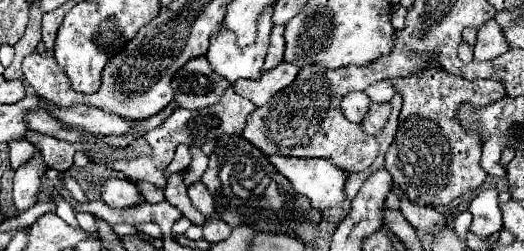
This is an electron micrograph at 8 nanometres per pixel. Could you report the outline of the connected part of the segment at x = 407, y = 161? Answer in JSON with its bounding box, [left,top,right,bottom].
[386,69,506,207]

